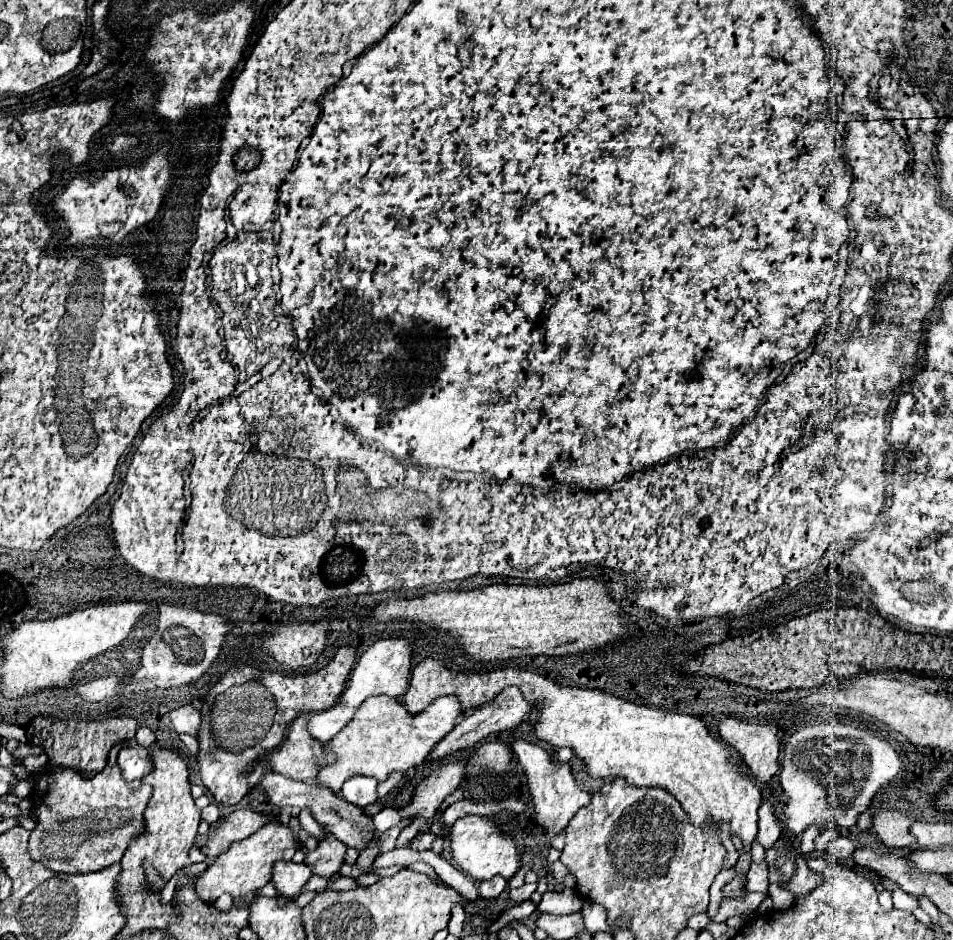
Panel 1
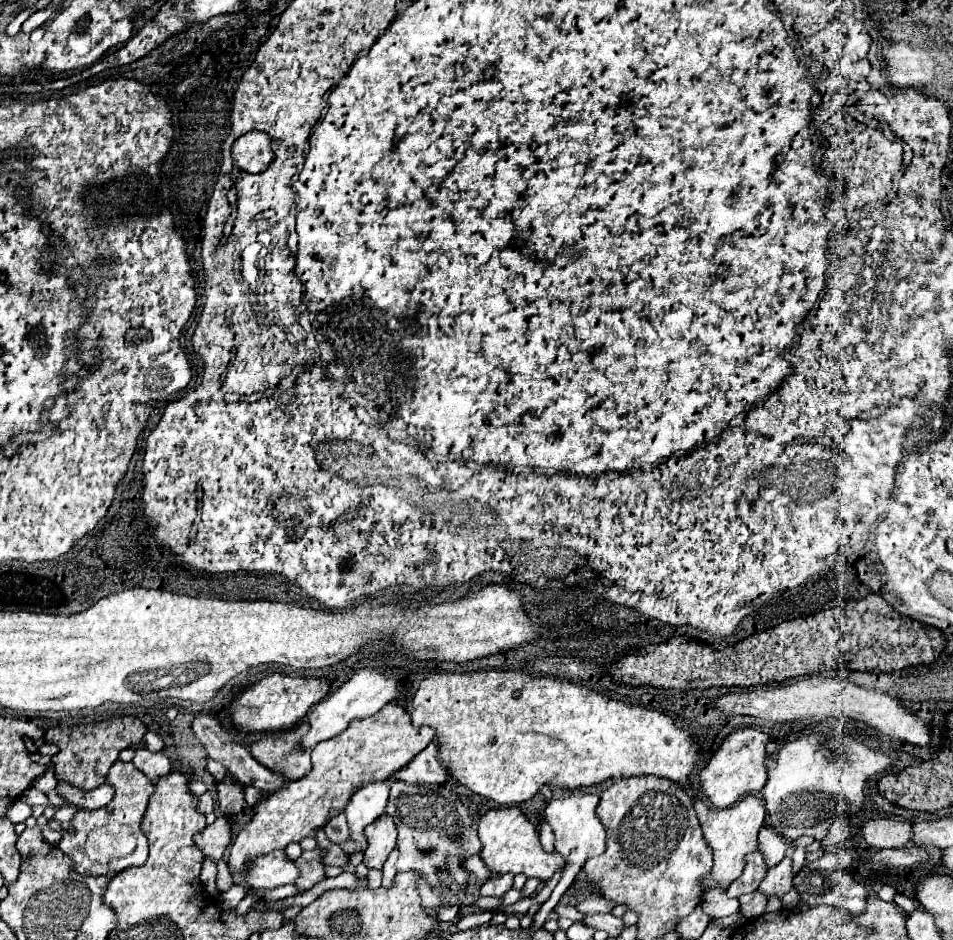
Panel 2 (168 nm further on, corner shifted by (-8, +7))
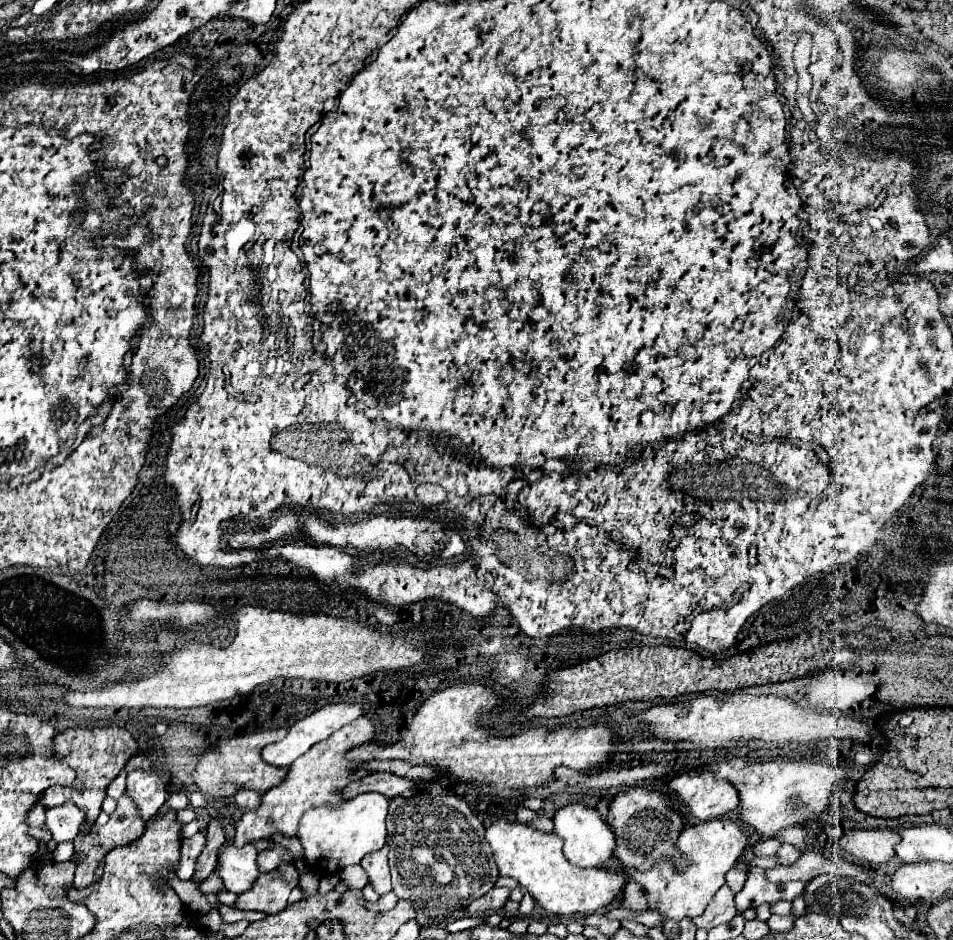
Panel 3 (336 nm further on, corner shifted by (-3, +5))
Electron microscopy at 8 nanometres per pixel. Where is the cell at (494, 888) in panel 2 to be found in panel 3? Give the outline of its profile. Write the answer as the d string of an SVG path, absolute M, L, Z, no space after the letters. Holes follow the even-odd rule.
M491 888L491 892L487 892L485 896L481 896L479 900L469 904L469 912L471 914L485 914L485 912L493 912L497 908L503 908L505 900L509 898L509 888Z

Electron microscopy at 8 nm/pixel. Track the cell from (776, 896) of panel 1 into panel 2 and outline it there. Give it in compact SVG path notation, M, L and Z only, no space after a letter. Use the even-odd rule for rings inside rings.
M788 856L782 858L782 862L768 870L766 878L760 882L758 890L764 896L776 896L782 900L782 896L792 888L792 860Z

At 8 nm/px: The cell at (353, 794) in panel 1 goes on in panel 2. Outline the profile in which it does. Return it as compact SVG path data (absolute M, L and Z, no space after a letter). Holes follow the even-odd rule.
M372 782L368 786L362 786L360 790L356 790L356 794L352 796L352 802L348 804L348 810L346 810L350 836L346 842L340 844L340 848L344 850L346 856L366 850L368 840L364 836L364 828L368 824L376 822L384 814L388 794L390 794L388 784L380 784L380 782Z

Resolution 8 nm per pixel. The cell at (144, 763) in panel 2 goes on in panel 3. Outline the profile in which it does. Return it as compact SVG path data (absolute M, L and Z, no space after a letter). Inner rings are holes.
M137 768L127 774L127 792L141 810L141 818L149 820L167 800L167 788L153 770Z

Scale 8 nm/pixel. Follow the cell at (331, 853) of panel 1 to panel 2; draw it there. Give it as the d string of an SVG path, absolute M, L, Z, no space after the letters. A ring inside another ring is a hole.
M320 850L302 852L302 856L296 860L296 866L300 870L300 876L296 880L298 892L310 890L316 882L320 882L324 878L324 864L320 860L320 854L322 854Z

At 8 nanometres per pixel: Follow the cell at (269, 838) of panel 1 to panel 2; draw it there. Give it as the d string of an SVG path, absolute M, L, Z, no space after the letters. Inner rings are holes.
M388 704L368 718L352 720L342 734L320 742L312 750L310 774L288 782L288 786L282 786L256 806L252 820L240 830L230 848L230 870L244 874L248 858L286 848L290 842L300 842L306 836L314 836L316 830L324 828L330 818L346 810L350 796L358 788L368 782L388 780L388 774L400 770L400 766L410 762L432 740L432 728L414 728L410 724L410 716L398 704Z

